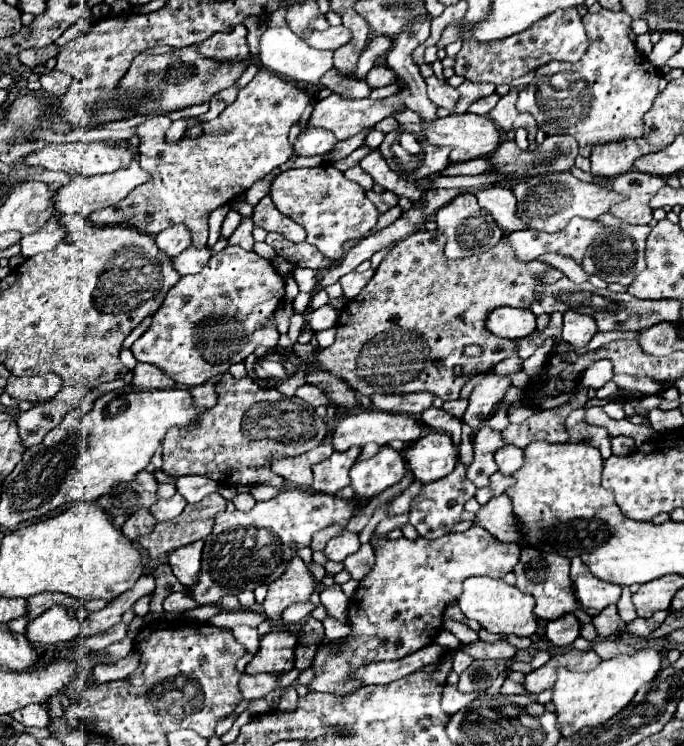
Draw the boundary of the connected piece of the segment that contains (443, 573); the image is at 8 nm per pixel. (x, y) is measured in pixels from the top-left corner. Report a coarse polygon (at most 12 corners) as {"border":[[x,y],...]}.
{"border":[[485,528],[375,538],[349,600],[323,642],[309,690],[337,698],[357,668],[437,638],[471,576],[503,578],[517,542]]}

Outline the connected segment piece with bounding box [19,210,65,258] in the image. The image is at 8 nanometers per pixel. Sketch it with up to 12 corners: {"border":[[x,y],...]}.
{"border":[[55,210],[45,228],[21,238],[25,258],[53,250],[65,236]]}

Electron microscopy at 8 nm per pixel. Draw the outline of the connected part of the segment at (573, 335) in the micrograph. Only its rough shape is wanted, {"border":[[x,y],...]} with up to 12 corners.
{"border":[[565,312],[563,340],[575,348],[589,344],[597,324],[591,316]]}

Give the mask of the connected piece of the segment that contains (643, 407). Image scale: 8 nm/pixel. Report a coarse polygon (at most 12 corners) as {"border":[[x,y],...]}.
{"border":[[661,394],[643,396],[635,412],[647,418],[647,412],[659,407]]}

